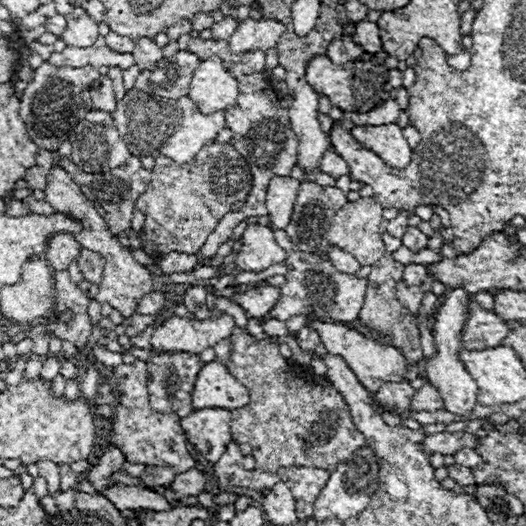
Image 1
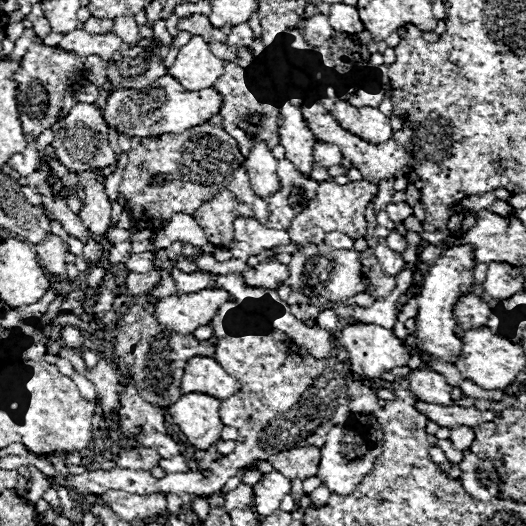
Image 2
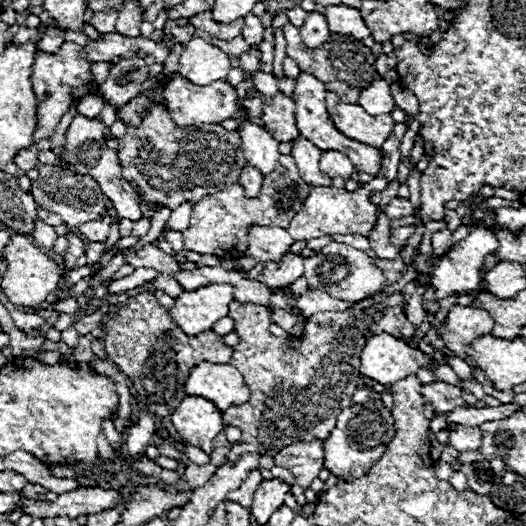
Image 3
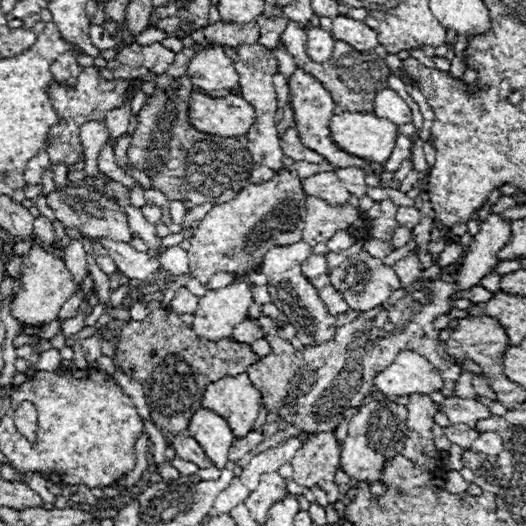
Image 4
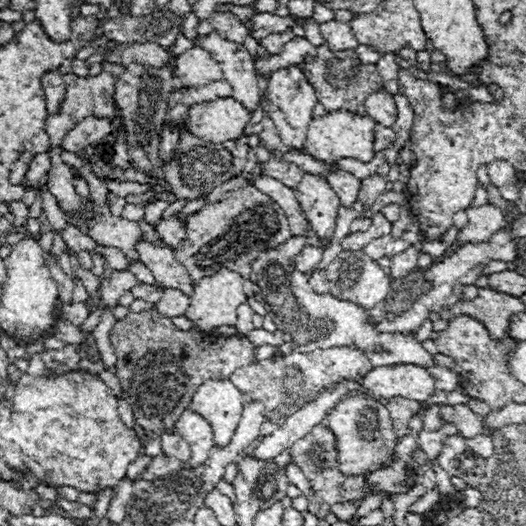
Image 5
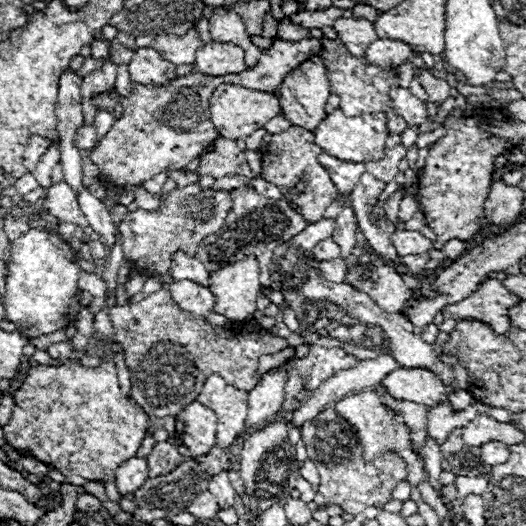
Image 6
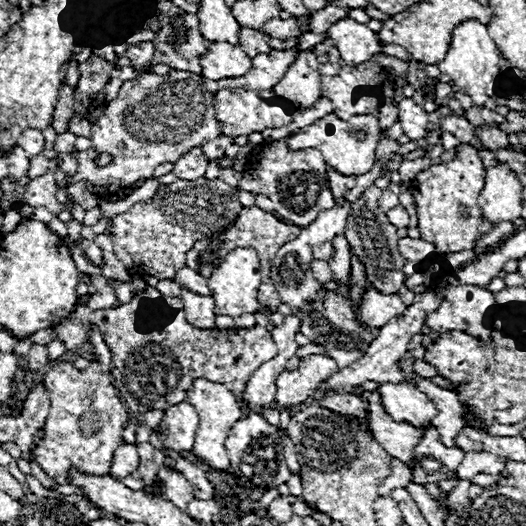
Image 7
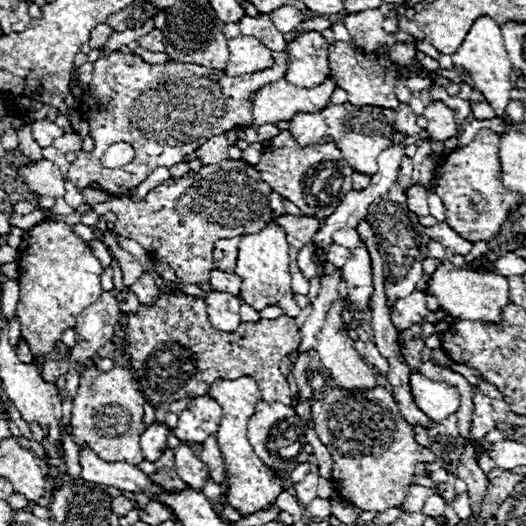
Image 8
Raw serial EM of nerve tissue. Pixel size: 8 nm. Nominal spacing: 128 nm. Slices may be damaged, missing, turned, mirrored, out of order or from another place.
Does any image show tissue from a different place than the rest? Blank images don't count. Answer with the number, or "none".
none

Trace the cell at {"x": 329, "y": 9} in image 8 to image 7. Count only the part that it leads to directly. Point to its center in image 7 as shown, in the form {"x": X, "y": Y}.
{"x": 290, "y": 2}

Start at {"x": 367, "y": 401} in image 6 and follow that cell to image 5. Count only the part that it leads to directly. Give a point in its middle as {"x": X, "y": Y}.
{"x": 365, "y": 433}

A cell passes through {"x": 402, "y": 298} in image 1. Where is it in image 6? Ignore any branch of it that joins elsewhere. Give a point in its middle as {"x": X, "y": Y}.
{"x": 386, "y": 170}

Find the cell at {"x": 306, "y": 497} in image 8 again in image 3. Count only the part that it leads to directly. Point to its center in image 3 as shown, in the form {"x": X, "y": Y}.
{"x": 283, "y": 518}

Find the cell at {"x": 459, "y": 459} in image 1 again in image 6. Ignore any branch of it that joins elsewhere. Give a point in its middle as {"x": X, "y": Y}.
{"x": 493, "y": 454}

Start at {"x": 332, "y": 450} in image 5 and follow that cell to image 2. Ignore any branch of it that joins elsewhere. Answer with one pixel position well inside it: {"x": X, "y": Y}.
{"x": 301, "y": 463}

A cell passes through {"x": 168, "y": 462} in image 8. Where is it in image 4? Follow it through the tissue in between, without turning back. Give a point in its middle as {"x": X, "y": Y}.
{"x": 187, "y": 469}

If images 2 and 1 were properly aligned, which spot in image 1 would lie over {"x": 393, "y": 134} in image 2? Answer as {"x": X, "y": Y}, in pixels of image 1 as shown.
{"x": 413, "y": 157}

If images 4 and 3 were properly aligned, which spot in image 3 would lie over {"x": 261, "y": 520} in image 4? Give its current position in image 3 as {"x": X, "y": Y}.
{"x": 248, "y": 511}

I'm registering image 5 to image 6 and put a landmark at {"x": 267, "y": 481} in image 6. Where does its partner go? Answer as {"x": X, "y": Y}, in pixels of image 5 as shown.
{"x": 263, "y": 489}

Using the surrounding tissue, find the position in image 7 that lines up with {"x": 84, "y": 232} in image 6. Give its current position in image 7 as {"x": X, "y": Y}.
{"x": 73, "y": 229}

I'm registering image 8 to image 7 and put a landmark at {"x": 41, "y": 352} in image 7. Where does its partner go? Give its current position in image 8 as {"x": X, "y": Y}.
{"x": 60, "y": 347}

